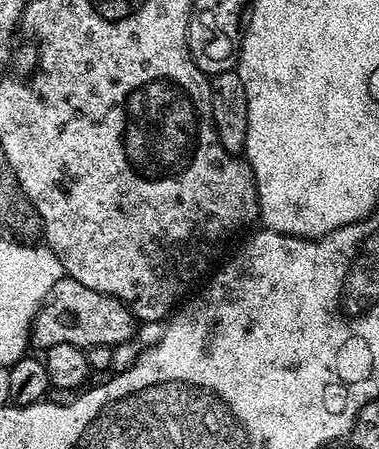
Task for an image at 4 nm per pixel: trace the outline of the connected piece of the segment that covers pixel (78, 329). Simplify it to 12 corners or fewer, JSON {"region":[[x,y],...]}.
{"region":[[69,278],[35,314],[45,350],[93,350],[134,336],[129,308]]}

